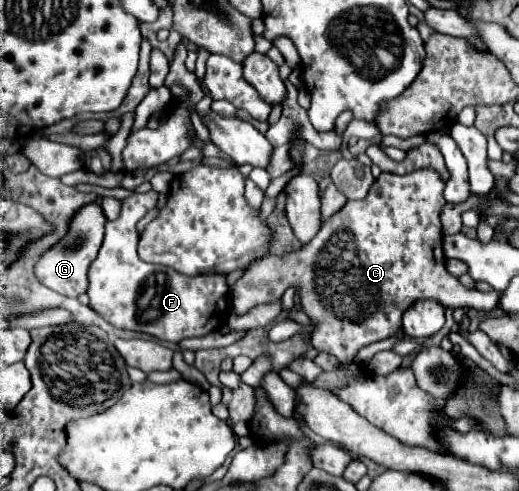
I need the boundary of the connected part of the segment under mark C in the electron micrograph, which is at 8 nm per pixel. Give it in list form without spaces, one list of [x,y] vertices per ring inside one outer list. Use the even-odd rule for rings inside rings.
[[[417,169],[407,175],[381,173],[365,199],[349,201],[335,217],[331,217],[331,221],[323,223],[319,233],[301,249],[285,255],[267,255],[265,259],[255,261],[255,265],[251,265],[231,287],[231,313],[245,315],[255,305],[279,299],[289,287],[299,289],[301,309],[313,325],[309,335],[311,345],[335,355],[341,363],[351,363],[361,347],[395,337],[397,331],[401,331],[401,315],[417,299],[437,299],[451,309],[471,307],[487,313],[495,311],[501,299],[499,291],[481,293],[477,289],[467,289],[445,269],[439,223],[439,211],[445,205],[443,187],[445,183],[439,181],[439,175],[433,169]]]

